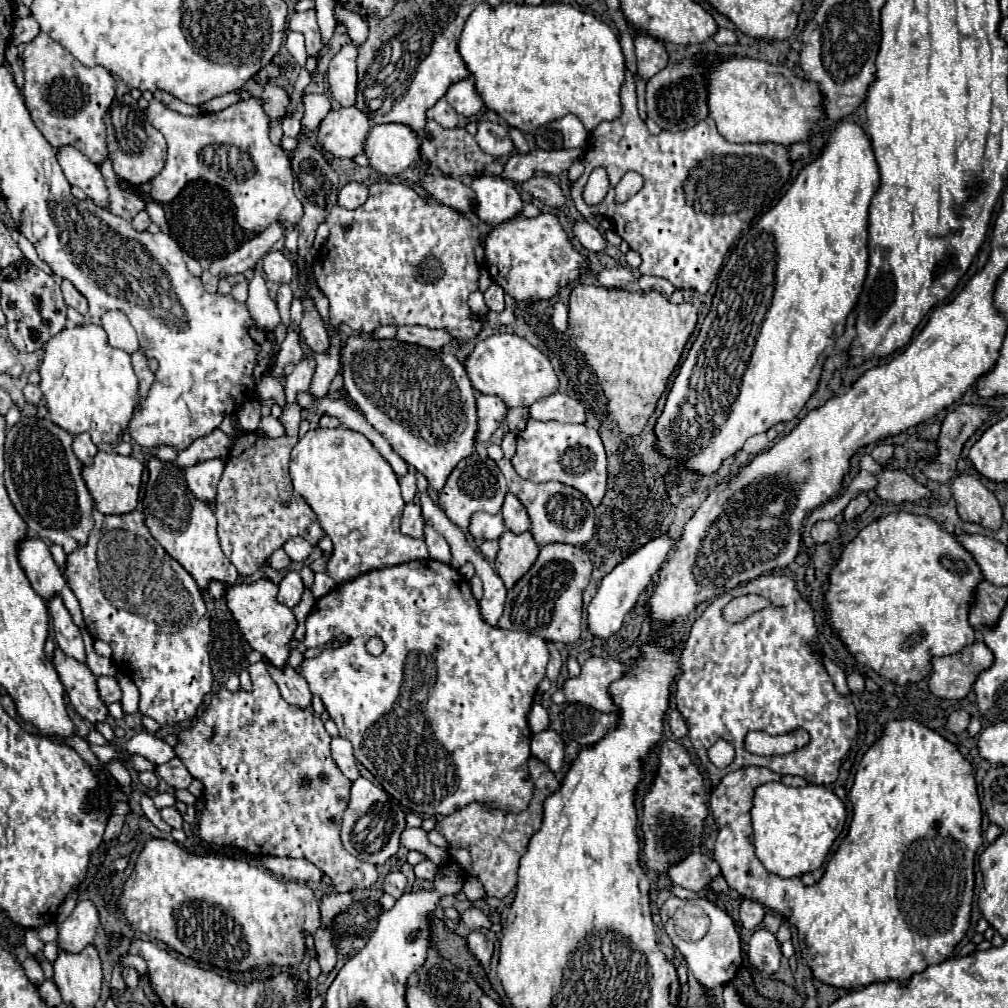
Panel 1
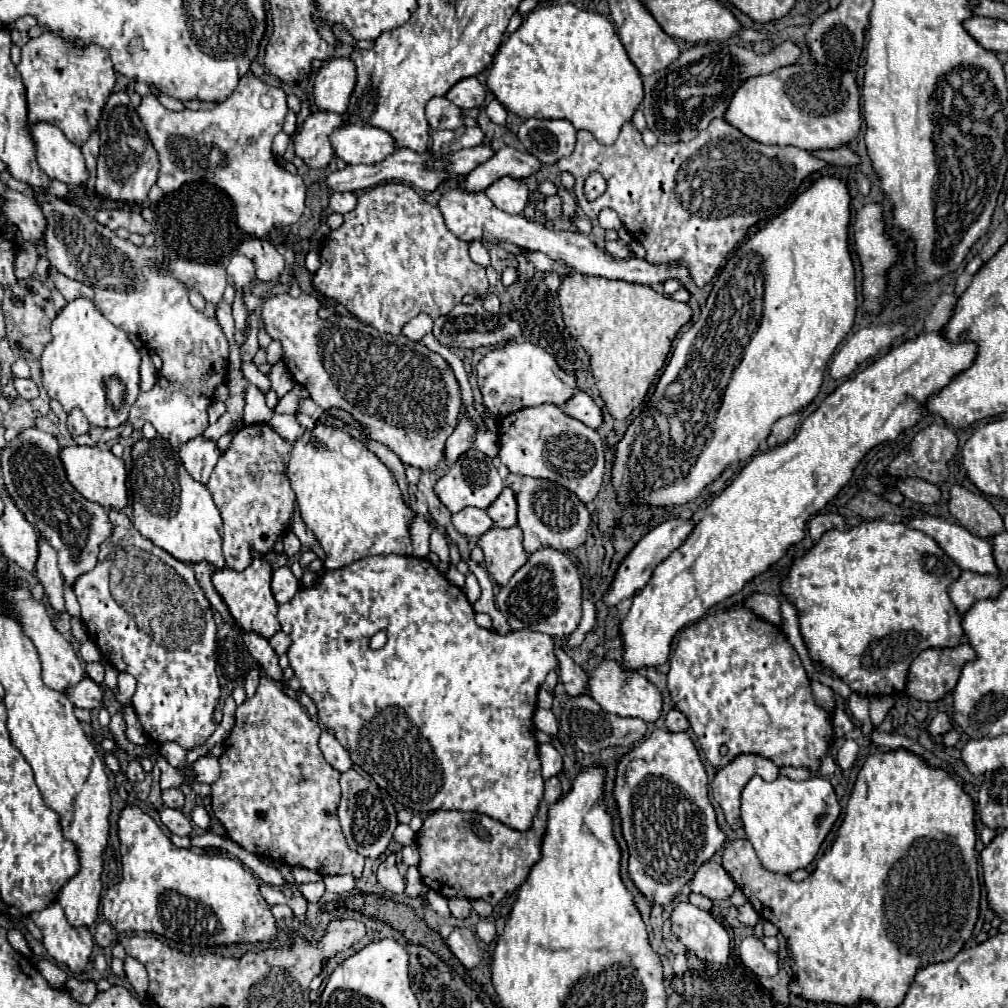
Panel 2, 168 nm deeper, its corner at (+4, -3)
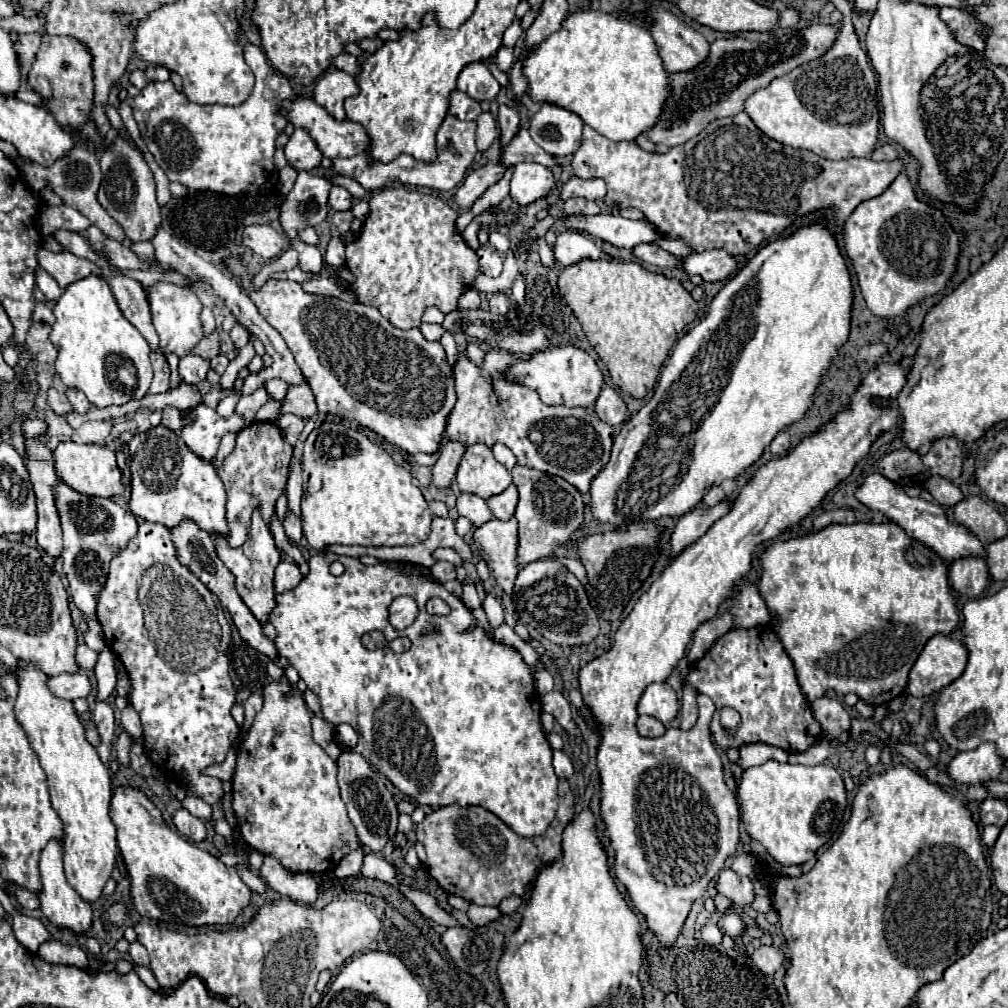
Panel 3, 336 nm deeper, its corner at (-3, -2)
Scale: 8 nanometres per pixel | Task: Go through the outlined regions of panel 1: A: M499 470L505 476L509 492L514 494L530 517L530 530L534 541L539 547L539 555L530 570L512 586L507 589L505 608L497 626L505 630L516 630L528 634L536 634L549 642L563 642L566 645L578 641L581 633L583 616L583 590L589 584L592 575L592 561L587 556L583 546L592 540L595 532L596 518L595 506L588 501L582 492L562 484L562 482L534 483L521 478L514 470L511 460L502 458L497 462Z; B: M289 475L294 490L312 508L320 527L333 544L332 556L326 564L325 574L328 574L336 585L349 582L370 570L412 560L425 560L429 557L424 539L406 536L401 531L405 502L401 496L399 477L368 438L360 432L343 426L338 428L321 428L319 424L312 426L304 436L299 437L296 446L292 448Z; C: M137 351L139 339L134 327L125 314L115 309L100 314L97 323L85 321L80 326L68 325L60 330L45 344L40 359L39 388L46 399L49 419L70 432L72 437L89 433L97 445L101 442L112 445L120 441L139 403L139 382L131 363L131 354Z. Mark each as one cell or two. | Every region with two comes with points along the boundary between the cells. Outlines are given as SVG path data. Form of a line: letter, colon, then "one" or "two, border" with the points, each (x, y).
A: two, border (539, 547), (554, 541), (582, 547)
B: one
C: two, border (97, 322), (105, 331), (107, 341), (110, 344), (114, 347), (120, 347), (130, 354)

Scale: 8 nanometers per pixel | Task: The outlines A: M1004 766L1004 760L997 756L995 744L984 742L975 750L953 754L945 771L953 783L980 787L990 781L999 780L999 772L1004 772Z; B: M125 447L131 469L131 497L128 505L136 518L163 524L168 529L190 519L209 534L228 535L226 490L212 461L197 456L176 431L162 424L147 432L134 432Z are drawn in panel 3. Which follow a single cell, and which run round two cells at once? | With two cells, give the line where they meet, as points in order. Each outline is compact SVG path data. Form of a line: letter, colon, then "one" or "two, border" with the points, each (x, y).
A: one
B: one

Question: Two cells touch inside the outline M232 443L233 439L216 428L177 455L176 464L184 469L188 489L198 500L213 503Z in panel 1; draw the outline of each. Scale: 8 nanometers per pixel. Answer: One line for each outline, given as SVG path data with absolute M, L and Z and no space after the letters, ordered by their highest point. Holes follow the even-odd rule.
M220 428L210 432L207 436L197 438L177 455L176 464L186 471L186 468L211 460L212 458L227 459L232 449L233 439L224 434Z
M212 458L198 462L183 473L188 489L198 500L213 503L225 465L225 459Z

